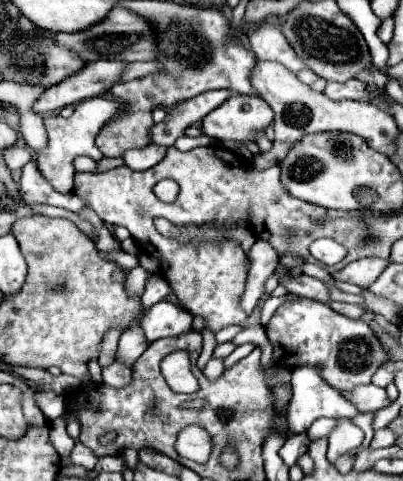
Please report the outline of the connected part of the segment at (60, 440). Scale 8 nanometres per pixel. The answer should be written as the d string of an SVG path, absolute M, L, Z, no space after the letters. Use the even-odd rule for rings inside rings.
M56 418L52 422L52 444L58 450L58 454L62 456L62 460L68 460L68 456L74 448L74 440L66 432L66 420L64 418Z

